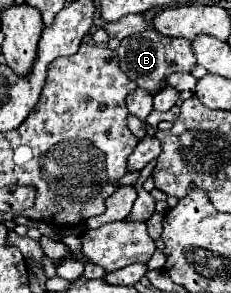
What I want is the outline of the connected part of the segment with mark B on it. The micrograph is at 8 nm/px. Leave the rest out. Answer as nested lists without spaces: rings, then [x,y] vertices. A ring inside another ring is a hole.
[[[147,29],[143,33],[131,35],[127,39],[121,41],[121,45],[117,47],[117,61],[121,71],[137,83],[137,87],[141,87],[143,91],[149,93],[157,93],[163,87],[167,87],[165,79],[171,73],[181,73],[181,71],[193,71],[197,67],[191,43],[187,39],[173,39],[173,37],[163,37],[161,33],[157,33],[155,29]]]

